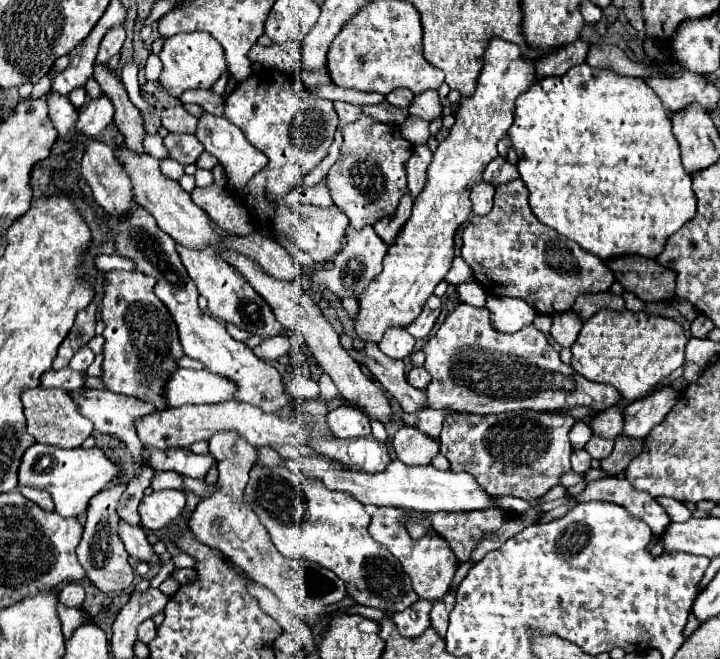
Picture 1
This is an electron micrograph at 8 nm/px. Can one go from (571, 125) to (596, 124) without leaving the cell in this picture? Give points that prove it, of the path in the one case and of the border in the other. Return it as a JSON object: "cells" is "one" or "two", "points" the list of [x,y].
{"cells":"one","points":[[585,121]]}

